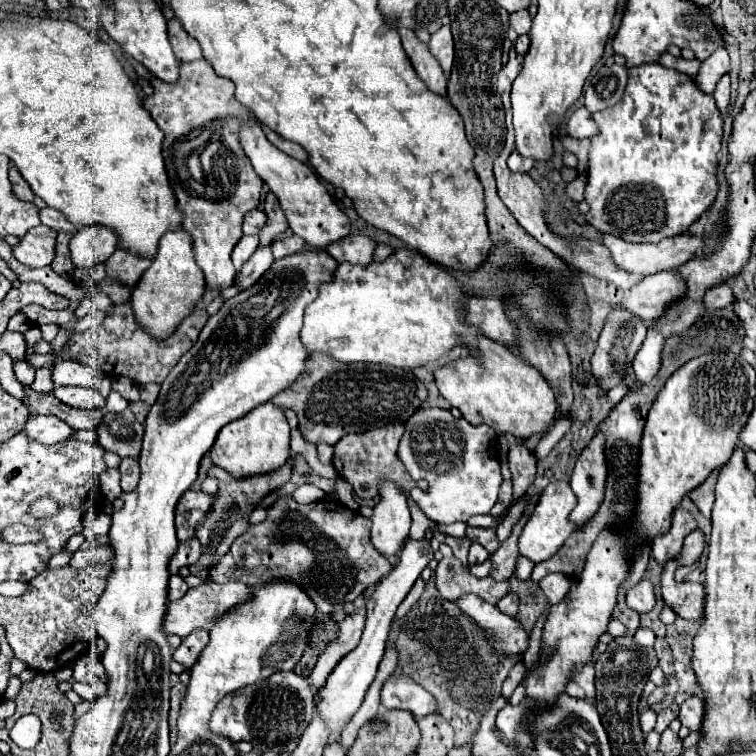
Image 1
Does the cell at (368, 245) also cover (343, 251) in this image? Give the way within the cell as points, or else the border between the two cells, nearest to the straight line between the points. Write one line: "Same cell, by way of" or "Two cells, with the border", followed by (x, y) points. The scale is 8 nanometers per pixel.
Same cell, by way of (355, 245)

